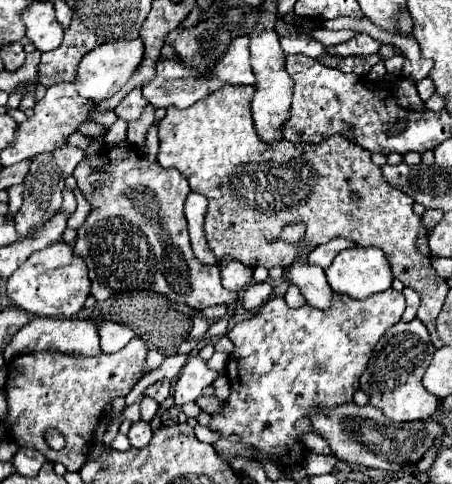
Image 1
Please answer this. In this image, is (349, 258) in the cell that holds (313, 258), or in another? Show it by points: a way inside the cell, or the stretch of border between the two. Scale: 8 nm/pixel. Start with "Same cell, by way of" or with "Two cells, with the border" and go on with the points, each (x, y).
Two cells, with the border (325, 270), (332, 264), (332, 261), (334, 261), (334, 259), (338, 256), (338, 253), (341, 253), (344, 249), (349, 249), (357, 246)

